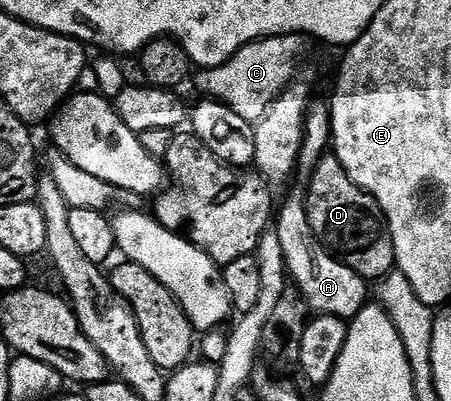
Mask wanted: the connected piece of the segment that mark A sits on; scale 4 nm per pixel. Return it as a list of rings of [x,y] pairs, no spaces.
[[[303,185],[294,187],[289,192],[288,199],[281,206],[279,203],[278,213],[274,218],[274,232],[282,244],[282,256],[291,285],[313,315],[329,314],[351,320],[359,310],[364,309],[370,298],[369,283],[358,276],[354,268],[342,264],[332,251],[320,243],[308,215]]]

